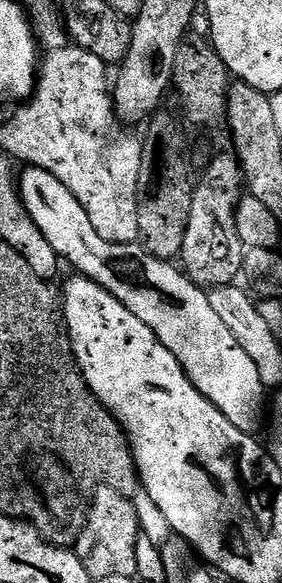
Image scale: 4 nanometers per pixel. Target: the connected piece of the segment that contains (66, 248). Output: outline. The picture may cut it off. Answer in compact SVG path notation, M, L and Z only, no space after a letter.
M25 165L21 170L24 171L21 174L19 171L18 174L20 198L26 204L26 212L30 212L30 220L34 220L34 224L42 228L42 236L50 240L56 255L67 265L69 262L76 269L73 271L77 275L94 280L102 288L106 288L110 296L130 308L130 312L134 312L134 316L138 316L138 320L142 320L142 324L146 324L146 328L150 328L150 332L154 332L154 336L158 336L158 340L166 344L170 352L174 352L174 360L182 364L194 388L198 388L198 392L202 392L202 396L206 396L206 400L210 400L210 404L214 404L214 408L218 408L218 412L222 412L222 416L226 416L226 420L230 420L234 428L255 435L259 426L261 429L262 415L266 410L266 388L258 376L258 367L254 360L250 360L249 354L242 349L242 344L234 340L230 328L226 328L226 323L214 313L214 307L208 299L208 290L195 286L179 265L155 258L139 241L102 240L102 236L94 232L94 224L90 224L86 208L78 204L74 192L70 192L70 188L62 184L62 180L37 166Z

